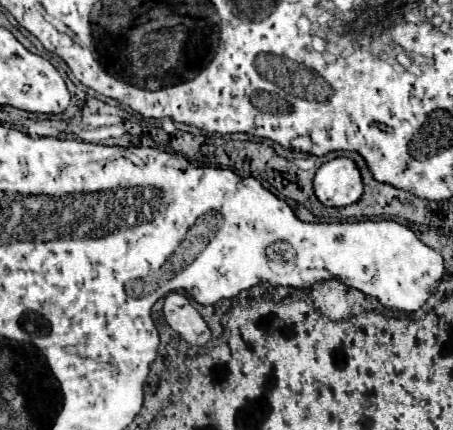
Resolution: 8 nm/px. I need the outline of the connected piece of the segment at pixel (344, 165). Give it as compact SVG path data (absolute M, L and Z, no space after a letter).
M334 158L324 162L314 176L314 194L324 206L348 206L364 194L362 174L354 160Z

